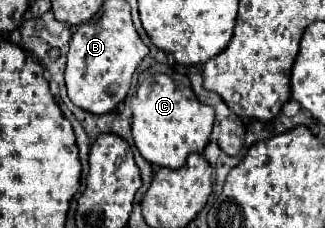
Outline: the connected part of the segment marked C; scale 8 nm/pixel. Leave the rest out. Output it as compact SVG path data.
M147 72L133 94L131 108L133 108L133 140L139 148L141 156L155 164L167 168L181 168L191 152L203 152L209 144L215 112L211 106L201 104L189 86L187 76L171 78L169 74Z

